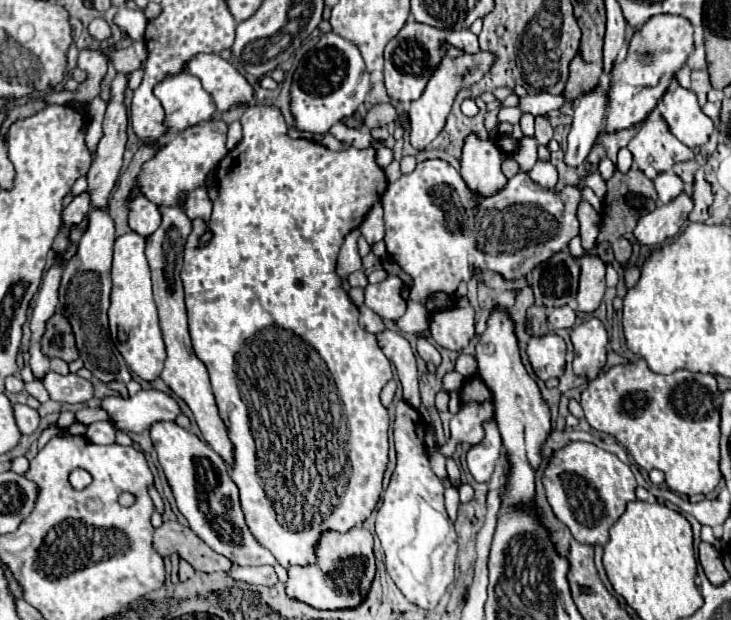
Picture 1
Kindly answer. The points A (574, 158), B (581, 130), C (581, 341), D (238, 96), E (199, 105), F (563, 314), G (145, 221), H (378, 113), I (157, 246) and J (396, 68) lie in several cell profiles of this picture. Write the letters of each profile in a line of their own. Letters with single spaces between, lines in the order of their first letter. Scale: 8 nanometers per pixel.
A B
C
D
E
F
G
H
I
J

